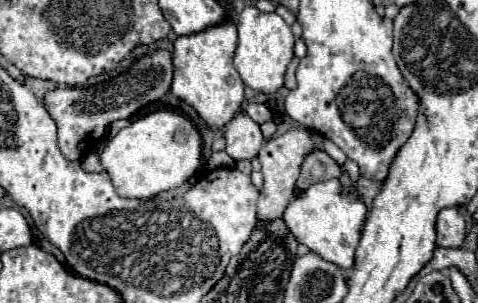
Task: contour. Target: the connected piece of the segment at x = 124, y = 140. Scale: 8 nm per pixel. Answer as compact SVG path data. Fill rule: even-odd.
M160 108L122 128L100 154L114 188L124 198L152 198L158 192L182 186L202 162L202 138L198 128L180 112Z

